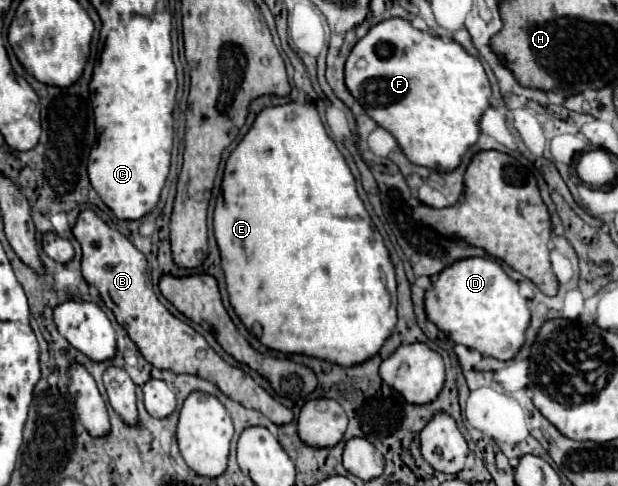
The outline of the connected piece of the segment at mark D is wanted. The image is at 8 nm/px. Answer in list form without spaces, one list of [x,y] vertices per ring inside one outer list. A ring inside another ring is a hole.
[[[468,257],[452,263],[440,271],[440,275],[432,277],[432,287],[424,295],[426,317],[454,343],[466,345],[470,349],[480,351],[482,355],[490,355],[500,361],[508,361],[524,343],[524,331],[530,325],[530,309],[526,299],[520,295],[516,281],[512,281],[504,269],[494,259],[484,257]]]

